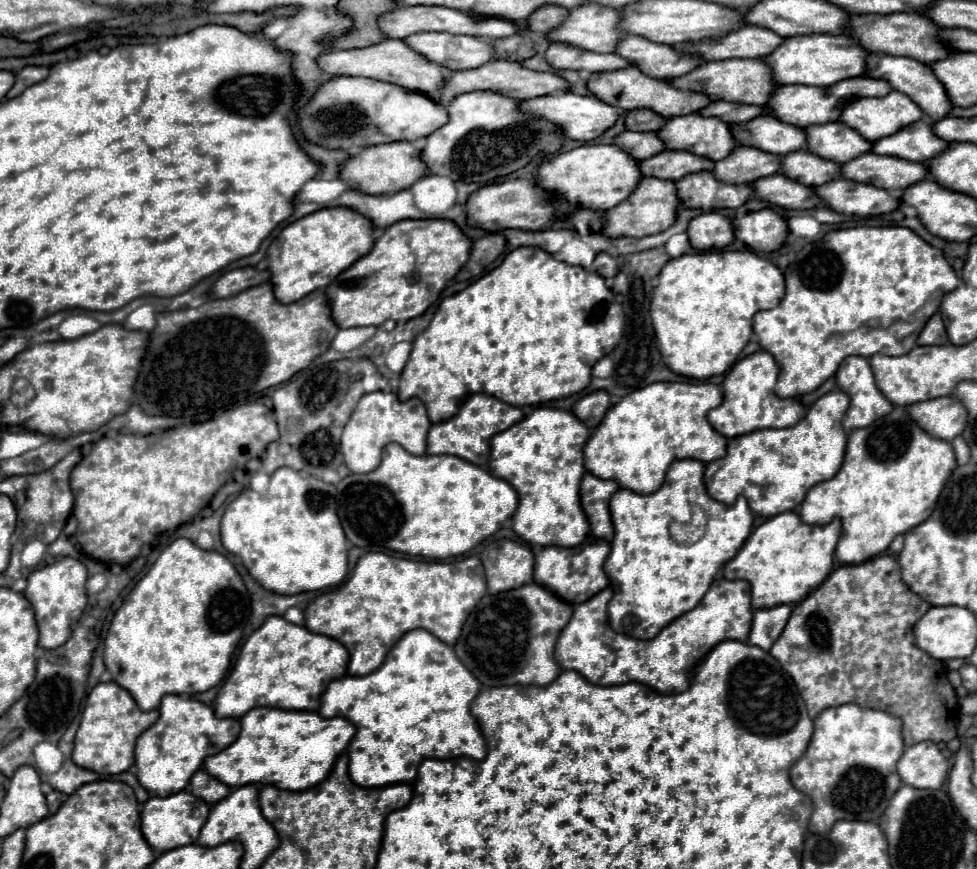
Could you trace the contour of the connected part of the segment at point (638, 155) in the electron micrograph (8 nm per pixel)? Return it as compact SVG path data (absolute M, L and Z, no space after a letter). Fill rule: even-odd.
M626 130L624 134L618 136L616 144L620 148L624 148L626 152L630 152L630 156L634 156L636 160L646 160L648 156L656 156L666 150L664 140L660 140L660 136L656 132Z

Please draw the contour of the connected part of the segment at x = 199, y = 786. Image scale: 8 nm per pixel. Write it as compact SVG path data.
M198 770L190 784L188 784L188 790L194 794L194 796L200 796L204 802L208 804L216 804L220 802L224 796L228 796L230 788L226 784L222 784L220 780L216 780L214 776L210 776L206 770Z

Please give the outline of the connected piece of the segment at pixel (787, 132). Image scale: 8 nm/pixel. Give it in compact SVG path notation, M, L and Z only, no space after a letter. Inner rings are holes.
M772 114L758 116L748 124L734 124L732 132L742 146L754 146L764 152L786 156L806 146L806 130L794 124L784 124Z

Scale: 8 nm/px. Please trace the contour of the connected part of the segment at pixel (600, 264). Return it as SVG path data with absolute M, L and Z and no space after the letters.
M600 252L592 264L592 270L598 272L602 278L614 278L618 274L618 264L612 256L608 256L606 252Z

